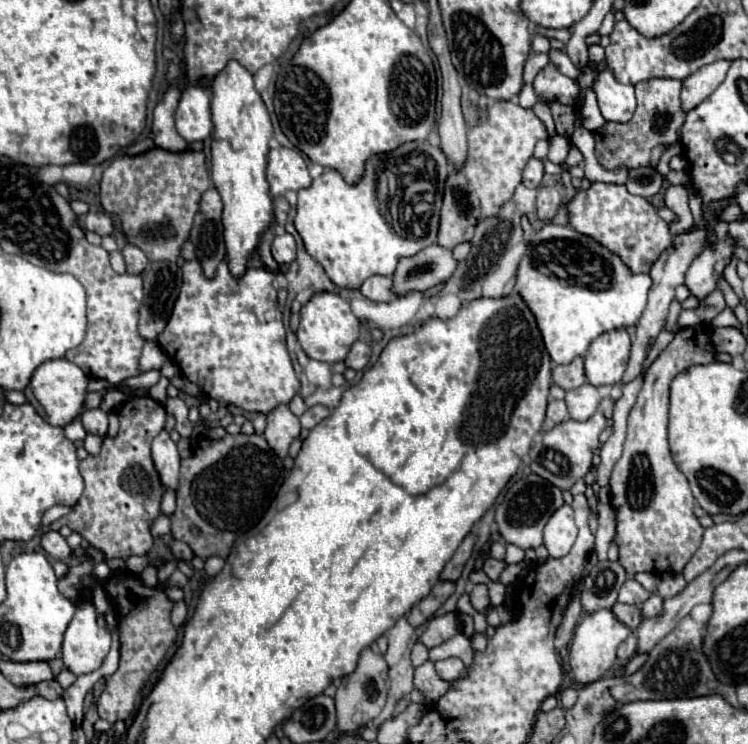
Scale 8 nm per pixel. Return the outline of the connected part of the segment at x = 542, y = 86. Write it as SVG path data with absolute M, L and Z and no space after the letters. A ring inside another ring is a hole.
M548 64L534 80L534 88L536 88L536 94L540 98L550 98L554 96L554 100L562 102L562 104L574 104L576 98L578 98L578 92L580 92L580 86L578 82L566 78L564 74L558 72L556 66Z

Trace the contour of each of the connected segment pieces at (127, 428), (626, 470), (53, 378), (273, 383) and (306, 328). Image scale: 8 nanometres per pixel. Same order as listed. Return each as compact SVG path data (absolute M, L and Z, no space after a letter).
M134 396L122 404L118 420L118 434L104 436L100 454L80 462L80 474L86 484L82 498L72 506L70 514L50 524L52 530L70 526L88 540L92 548L100 550L106 560L128 560L134 554L144 556L152 548L150 524L160 516L160 498L164 494L164 486L160 484L150 456L150 444L166 424L164 406L150 396Z
M684 328L648 368L644 386L630 410L624 452L610 478L610 506L616 512L614 544L620 554L618 562L624 566L628 576L638 572L682 574L684 566L702 542L704 528L692 512L692 490L686 476L674 464L668 448L668 390L672 378L682 370L698 364L710 364L714 360L716 352L710 344L708 328Z
M64 358L48 360L34 370L34 374L24 390L24 396L44 420L52 422L54 426L66 426L84 410L84 398L88 394L86 384L88 384L88 378L76 364L72 364Z
M198 260L184 262L182 274L184 274L184 278L182 278L180 296L178 296L178 300L174 304L174 310L172 310L168 322L166 322L164 332L158 336L158 346L164 348L164 352L178 364L182 376L188 378L190 382L196 382L200 386L200 390L204 394L212 396L214 400L218 400L218 402L230 402L232 406L238 406L238 408L248 410L248 412L262 412L262 414L266 414L272 408L276 408L278 404L288 404L294 398L294 394L298 394L300 382L298 382L298 378L294 374L294 368L292 368L292 362L290 362L290 356L288 356L288 350L286 350L286 332L284 332L284 324L282 324L282 312L280 312L278 302L276 302L276 294L278 294L278 280L276 280L276 276L272 272L268 272L268 270L258 270L254 266L248 266L248 270L240 278L234 278L230 274L230 270L228 270L228 260L222 260L218 264L216 276L212 280L202 274L202 266L200 266Z
M318 292L302 306L300 326L298 326L296 336L298 336L302 350L310 358L326 362L326 364L334 364L334 362L340 362L346 358L350 344L354 344L358 340L358 332L360 332L360 322L352 314L348 300L344 300L342 296L338 296L334 292Z

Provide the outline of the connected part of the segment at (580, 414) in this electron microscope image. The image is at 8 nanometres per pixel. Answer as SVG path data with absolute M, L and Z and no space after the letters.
M582 384L580 388L566 392L564 402L572 420L588 420L598 410L600 396L592 384Z

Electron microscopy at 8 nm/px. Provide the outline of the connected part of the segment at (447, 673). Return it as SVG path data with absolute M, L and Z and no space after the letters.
M446 658L446 660L440 660L440 662L434 662L434 668L438 672L438 676L442 680L456 680L460 676L460 672L464 670L464 664L460 658Z

